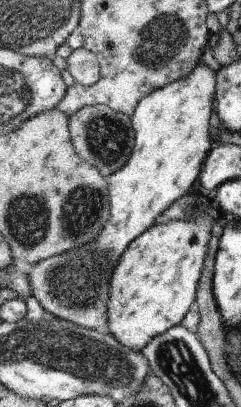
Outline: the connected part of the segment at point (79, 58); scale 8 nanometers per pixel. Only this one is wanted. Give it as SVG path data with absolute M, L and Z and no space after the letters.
M80 47L73 50L67 58L68 72L72 75L76 86L92 86L101 77L101 66L96 54Z

